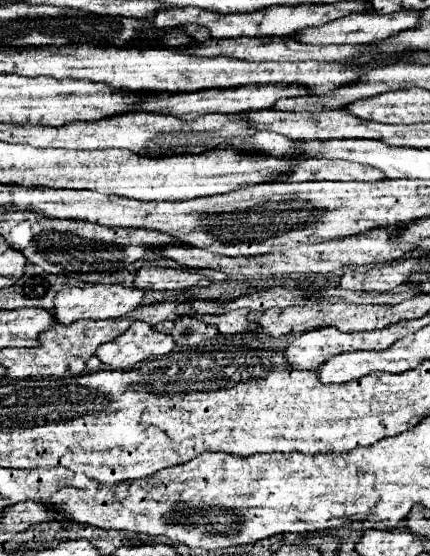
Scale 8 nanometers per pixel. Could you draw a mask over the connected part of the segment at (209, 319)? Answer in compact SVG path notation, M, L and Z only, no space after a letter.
M241 308L241 310L233 310L233 312L227 312L227 314L219 314L219 316L205 314L205 316L199 316L199 320L207 322L207 324L215 324L221 334L253 332L257 326L253 322L249 322L249 318L247 318L249 312L251 310Z

